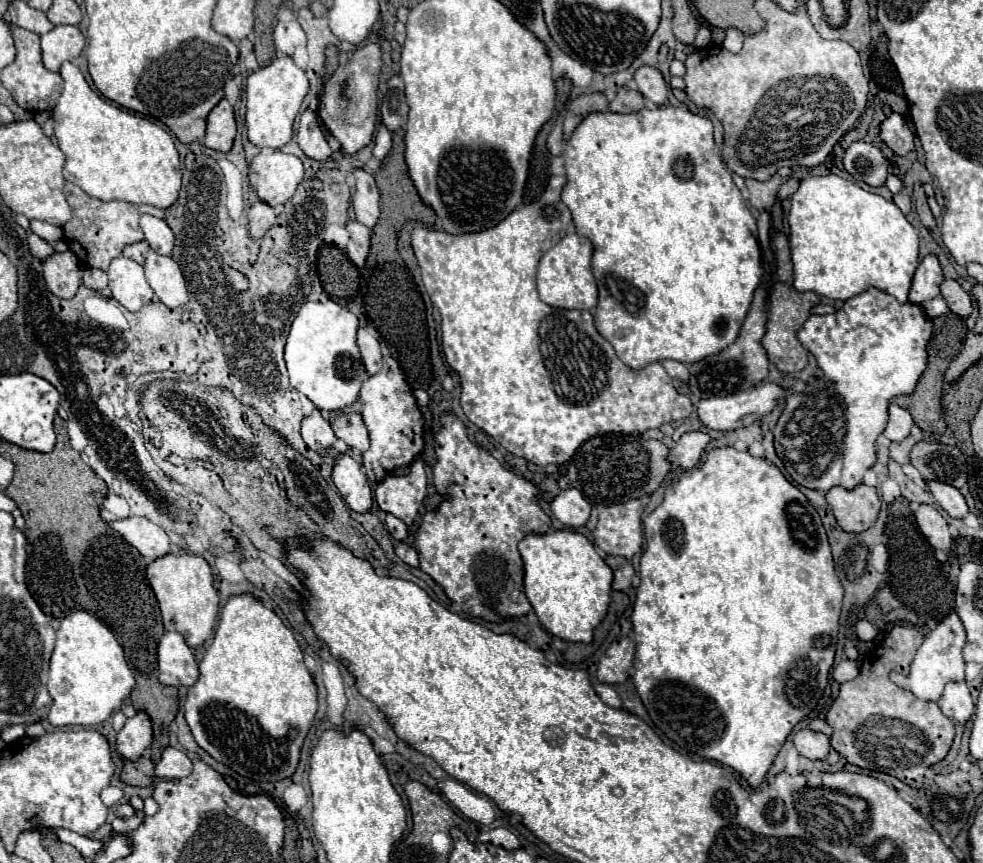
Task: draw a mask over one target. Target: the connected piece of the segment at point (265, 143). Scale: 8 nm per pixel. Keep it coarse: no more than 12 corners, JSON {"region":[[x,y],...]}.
{"region":[[291,57],[247,77],[247,137],[281,149],[309,81]]}

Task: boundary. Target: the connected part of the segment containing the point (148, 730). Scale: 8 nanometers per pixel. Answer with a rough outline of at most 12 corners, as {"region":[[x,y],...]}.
{"region":[[145,711],[129,717],[117,733],[117,753],[139,759],[153,741]]}

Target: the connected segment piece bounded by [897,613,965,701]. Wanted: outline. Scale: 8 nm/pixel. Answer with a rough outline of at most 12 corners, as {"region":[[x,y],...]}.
{"region":[[945,617],[917,649],[899,687],[939,701],[963,681],[965,629]]}

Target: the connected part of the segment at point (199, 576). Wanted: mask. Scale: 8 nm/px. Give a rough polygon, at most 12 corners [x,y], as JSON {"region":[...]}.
{"region":[[203,557],[147,567],[167,631],[201,647],[219,611]]}

